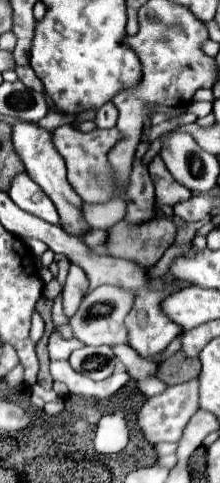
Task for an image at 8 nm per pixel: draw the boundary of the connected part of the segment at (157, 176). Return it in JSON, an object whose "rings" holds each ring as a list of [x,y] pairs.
{"rings":[[[159,156],[153,158],[153,162],[149,164],[149,174],[155,182],[155,200],[157,204],[169,204],[175,206],[177,202],[183,202],[191,196],[191,190],[187,190],[185,186],[181,186],[179,182],[173,180],[173,176],[169,174],[169,170],[165,168],[165,164],[161,162]]]}

